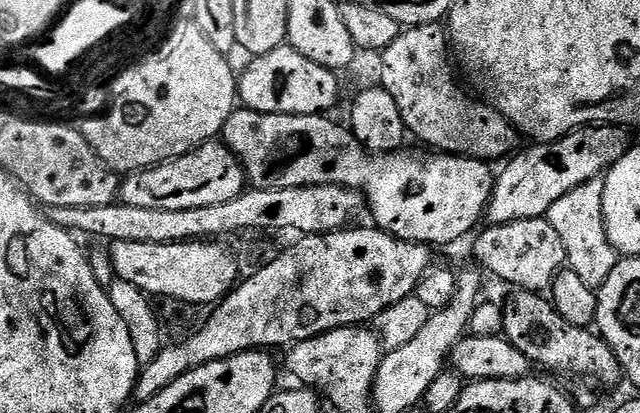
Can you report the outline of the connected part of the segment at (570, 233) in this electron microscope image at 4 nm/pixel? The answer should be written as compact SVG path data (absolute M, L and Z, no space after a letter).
M601 178L593 179L590 183L577 187L556 205L552 205L548 216L552 229L564 241L564 253L569 270L584 281L586 287L595 289L608 281L608 273L618 264L619 254L608 241L608 233L604 229L604 182Z

